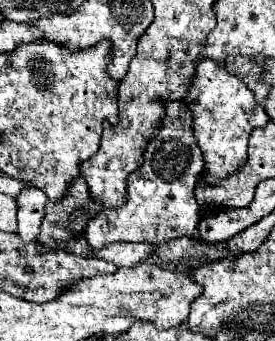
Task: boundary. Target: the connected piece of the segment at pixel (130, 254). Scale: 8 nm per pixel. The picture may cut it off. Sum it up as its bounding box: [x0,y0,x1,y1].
[92,242,158,266]

